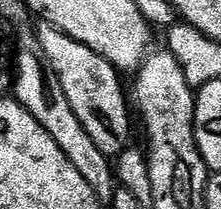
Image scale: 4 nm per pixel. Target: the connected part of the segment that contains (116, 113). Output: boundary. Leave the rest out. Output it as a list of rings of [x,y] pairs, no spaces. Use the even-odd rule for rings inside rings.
[[[39,22],[36,27],[36,34],[38,36],[38,48],[42,51],[43,60],[48,64],[48,70],[54,82],[58,84],[64,97],[68,99],[68,105],[72,107],[72,113],[76,115],[76,121],[80,121],[84,133],[88,133],[88,137],[92,139],[96,149],[100,149],[100,153],[104,153],[107,157],[121,155],[123,151],[127,150],[129,144],[126,142],[130,139],[130,115],[132,119],[132,111],[128,106],[127,92],[126,95],[122,92],[122,83],[118,80],[121,79],[120,72],[107,59],[100,57],[92,49],[88,49],[88,45],[68,37],[51,23]]]

